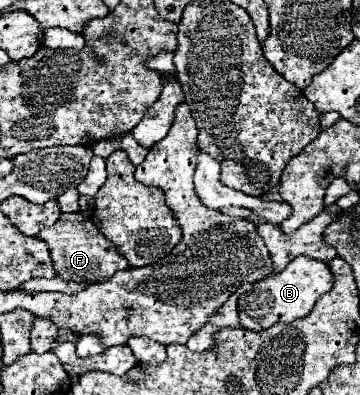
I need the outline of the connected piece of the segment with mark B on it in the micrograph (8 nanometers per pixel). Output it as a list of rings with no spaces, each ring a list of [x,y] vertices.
[[[297,257],[291,261],[281,273],[275,273],[257,283],[251,293],[243,293],[239,299],[239,317],[241,325],[251,331],[263,331],[273,327],[275,323],[291,323],[299,317],[305,317],[315,301],[331,291],[333,287],[333,273],[327,263],[315,261],[311,257]]]

